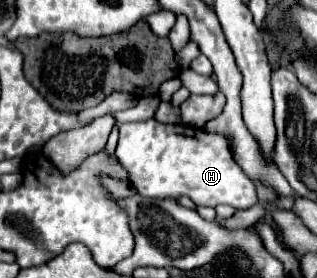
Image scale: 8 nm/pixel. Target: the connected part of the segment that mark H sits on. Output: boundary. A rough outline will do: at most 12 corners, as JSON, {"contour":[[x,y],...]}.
{"contour":[[154,118],[115,155],[144,198],[258,202],[230,140]]}

